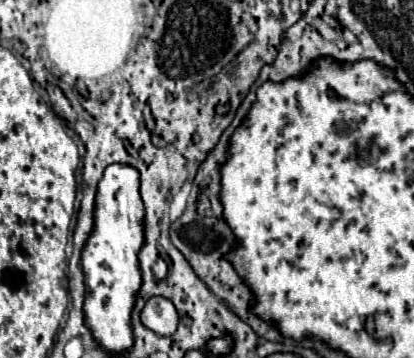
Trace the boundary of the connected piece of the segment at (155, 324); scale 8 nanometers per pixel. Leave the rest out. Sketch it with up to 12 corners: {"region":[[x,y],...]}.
{"region":[[163,296],[147,300],[145,328],[159,336],[177,330],[175,306]]}

